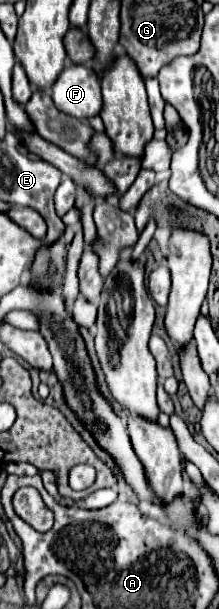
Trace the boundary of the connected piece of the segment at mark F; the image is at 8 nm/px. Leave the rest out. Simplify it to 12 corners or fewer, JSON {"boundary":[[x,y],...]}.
{"boundary":[[68,61],[52,87],[60,113],[100,115],[96,71]]}

